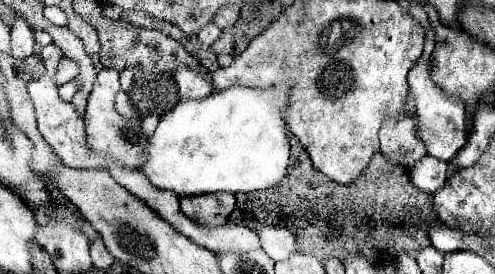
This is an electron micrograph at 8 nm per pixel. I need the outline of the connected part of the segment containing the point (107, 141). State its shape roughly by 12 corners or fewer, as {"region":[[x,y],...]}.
{"region":[[103,68],[85,108],[93,152],[137,168],[147,146],[139,122],[119,116],[107,90],[119,72]]}

